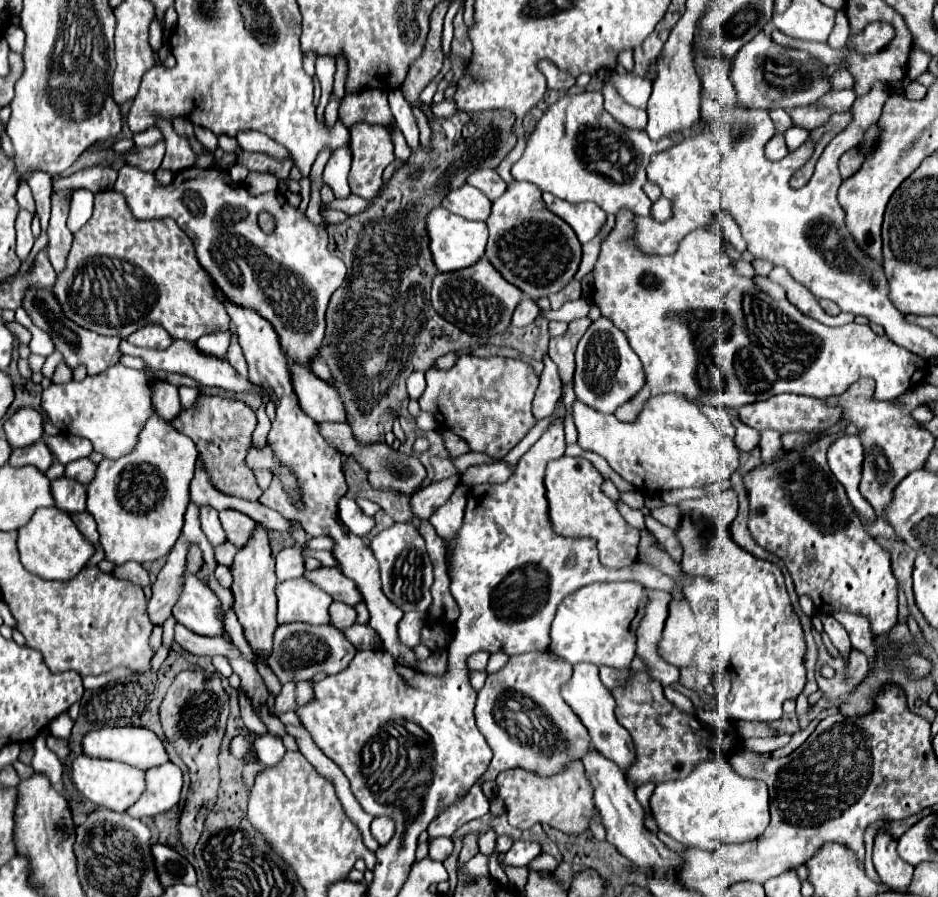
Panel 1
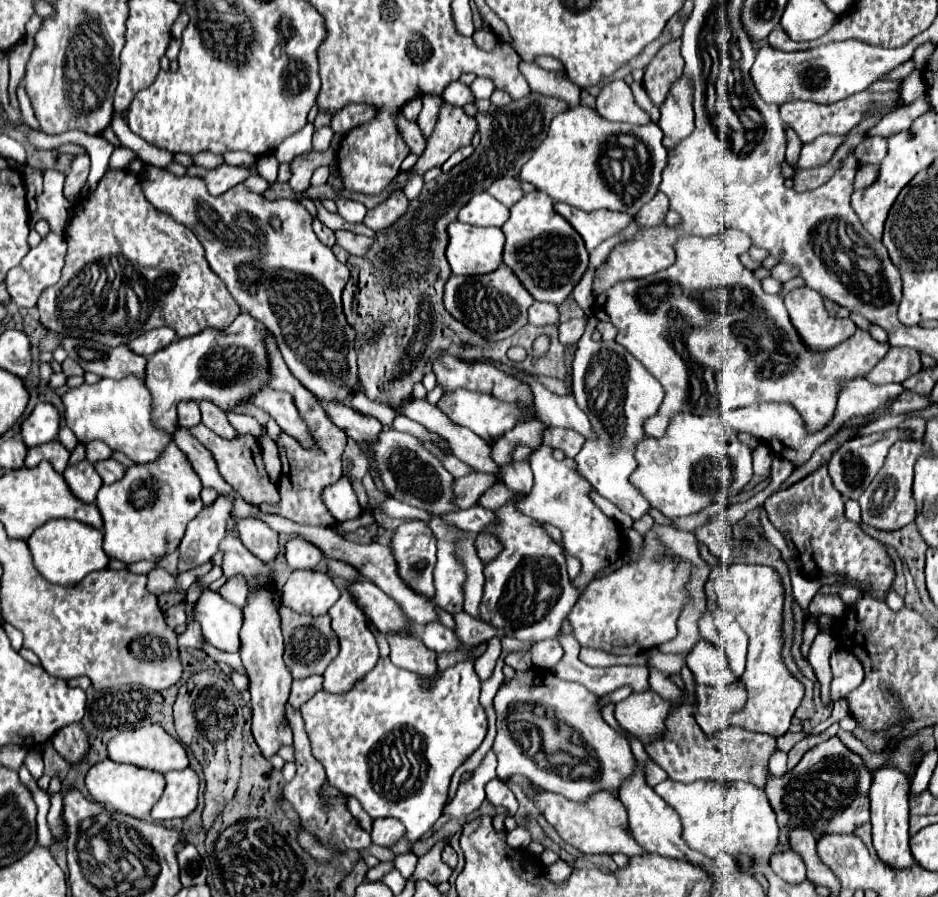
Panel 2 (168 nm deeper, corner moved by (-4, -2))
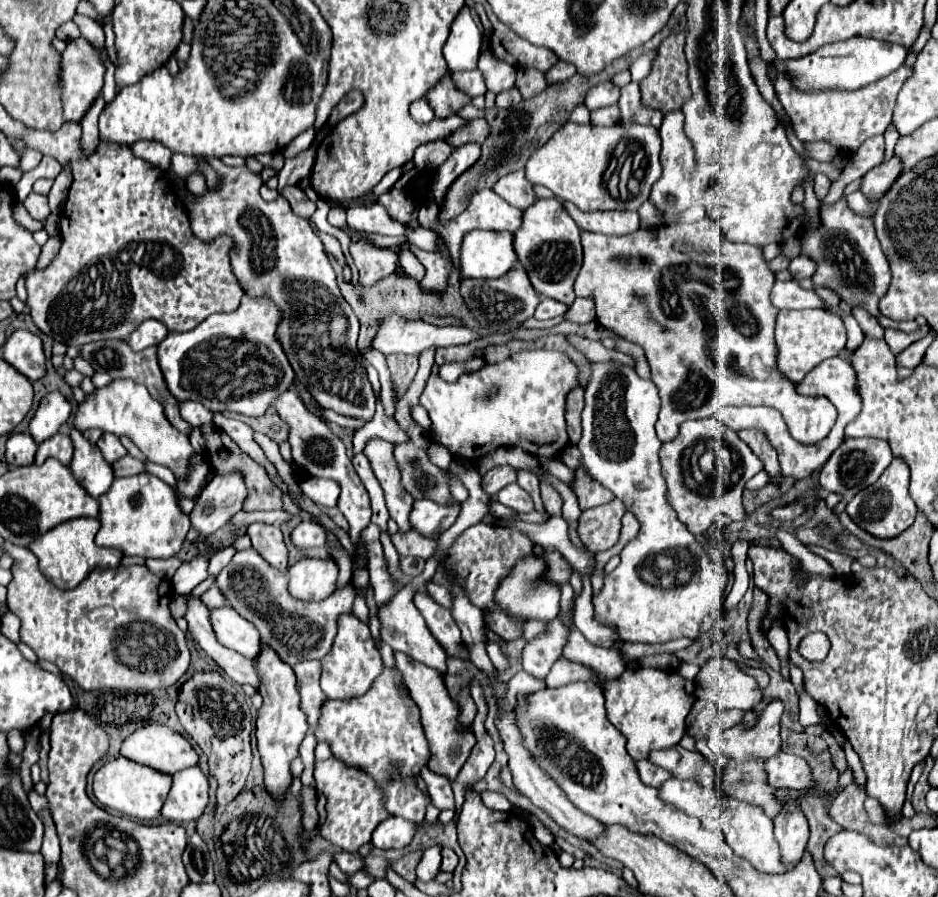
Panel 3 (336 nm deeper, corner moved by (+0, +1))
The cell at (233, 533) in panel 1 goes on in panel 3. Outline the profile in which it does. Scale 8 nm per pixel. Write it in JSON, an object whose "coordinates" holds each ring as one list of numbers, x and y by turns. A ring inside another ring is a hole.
{"coordinates":[[251,523,247,527,247,535,251,537,253,549,275,569,285,571,287,567,287,547,281,535,279,525,267,523]]}

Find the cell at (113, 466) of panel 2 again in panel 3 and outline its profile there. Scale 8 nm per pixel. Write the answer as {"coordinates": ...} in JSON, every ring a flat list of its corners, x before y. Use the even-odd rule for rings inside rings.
{"coordinates":[[125,455,125,457,121,457,119,461,111,463,111,467,113,467,113,475,115,475,115,477,129,477,129,475,135,475,135,473,141,473,141,471,145,471,145,465,143,465,143,461,139,461,139,459,133,459,131,455]]}

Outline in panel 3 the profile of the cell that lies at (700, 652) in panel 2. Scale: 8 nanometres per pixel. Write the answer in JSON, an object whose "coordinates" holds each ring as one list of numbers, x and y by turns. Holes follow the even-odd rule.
{"coordinates":[[711,657,695,677,695,695,719,709,753,709,761,699,757,681,745,675,737,663]]}

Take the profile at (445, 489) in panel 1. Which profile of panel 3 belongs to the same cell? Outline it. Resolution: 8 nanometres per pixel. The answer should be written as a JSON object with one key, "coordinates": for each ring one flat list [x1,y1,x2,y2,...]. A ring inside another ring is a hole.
{"coordinates":[[503,465,503,467,493,467,491,471,487,471,481,479,481,487,483,491,489,495,489,497,495,497,499,493,499,489,503,489,505,485,513,483,515,481,515,475,517,471,509,465]]}

